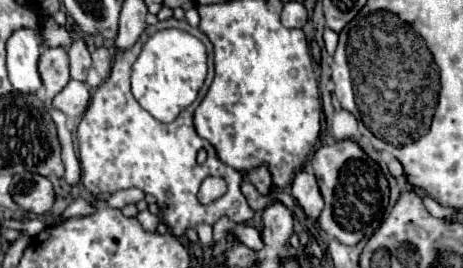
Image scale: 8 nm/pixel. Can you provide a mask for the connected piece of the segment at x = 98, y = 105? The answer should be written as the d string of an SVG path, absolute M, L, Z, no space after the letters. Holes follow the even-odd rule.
M139 38L129 50L117 50L111 76L93 92L89 108L81 118L81 124L77 128L77 140L83 188L89 190L93 196L113 194L125 188L139 188L145 194L155 196L161 218L175 236L185 236L185 232L189 228L195 228L197 224L215 224L223 216L237 224L249 222L255 216L255 210L251 210L251 206L247 204L247 198L241 192L241 184L243 180L249 180L259 194L269 194L273 188L269 166L255 166L249 172L225 166L225 162L217 158L217 150L213 150L213 146L195 132L193 112L199 100L185 108L171 124L157 122L147 110L143 110L133 98L129 86L131 66L141 52L141 46L143 38ZM199 148L207 150L205 164L197 164ZM209 174L225 178L229 192L225 194L225 198L203 206L197 200L197 192L201 182Z

